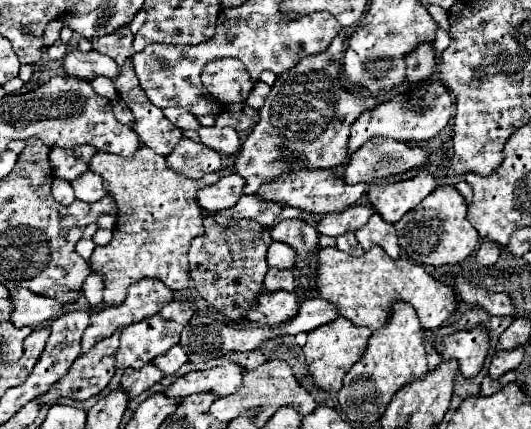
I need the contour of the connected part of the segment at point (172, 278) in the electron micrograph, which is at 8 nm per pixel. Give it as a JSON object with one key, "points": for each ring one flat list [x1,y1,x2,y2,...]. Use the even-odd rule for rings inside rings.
{"points":[[141,145,141,149,127,159,99,151,91,159,89,169,101,175,107,193,119,207,111,243,105,247,95,247,87,261,93,273,105,277,103,301,107,305,123,303,127,287,141,279,159,279,173,291,187,289,187,249,191,241,203,233,203,211,197,205,197,191,215,183,219,175,209,173,197,181,179,175,167,169,165,157,145,145]]}

